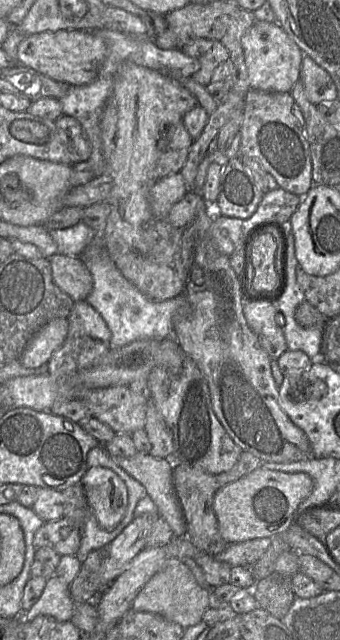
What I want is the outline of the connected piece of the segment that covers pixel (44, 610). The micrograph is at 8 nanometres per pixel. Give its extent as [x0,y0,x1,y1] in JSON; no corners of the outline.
[20,574,75,622]

